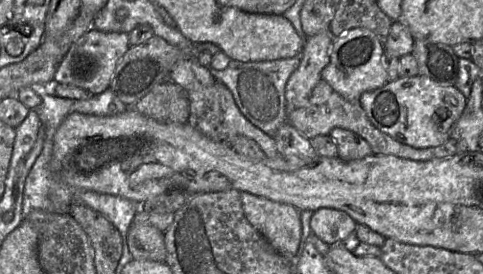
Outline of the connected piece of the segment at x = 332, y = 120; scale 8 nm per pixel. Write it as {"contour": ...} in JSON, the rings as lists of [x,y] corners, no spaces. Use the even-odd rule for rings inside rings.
{"contour":[[[320,80],[314,87],[308,103],[295,109],[287,115],[287,121],[304,137],[312,139],[318,135],[329,135],[332,129],[342,128],[350,130],[365,139],[374,155],[394,155],[414,161],[427,161],[438,158],[451,157],[457,154],[457,140],[450,138],[437,147],[413,148],[403,144],[376,128],[366,116],[359,102],[351,102],[343,98],[324,80]]]}

